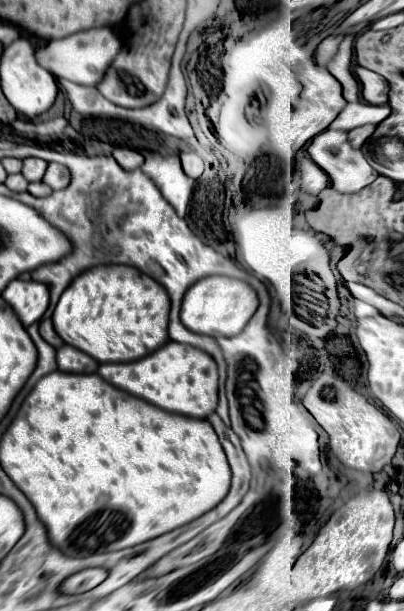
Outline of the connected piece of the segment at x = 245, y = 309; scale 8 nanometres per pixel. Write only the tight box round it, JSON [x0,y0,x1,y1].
[180,275,258,337]

